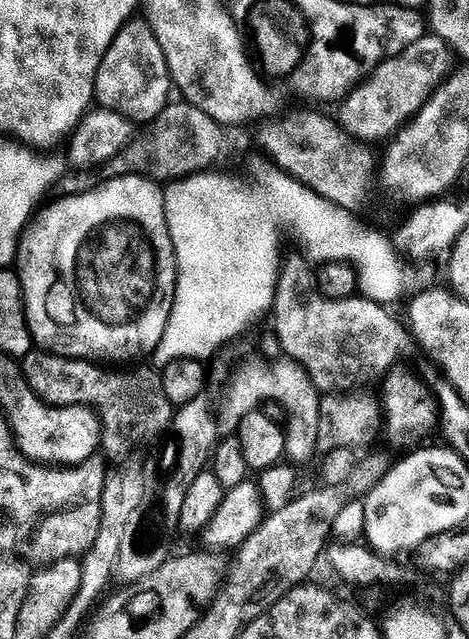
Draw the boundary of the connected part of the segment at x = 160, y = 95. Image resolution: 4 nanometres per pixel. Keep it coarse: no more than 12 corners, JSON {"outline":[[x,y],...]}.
{"outline":[[143,18],[98,66],[95,103],[156,122],[173,95],[166,54]]}

